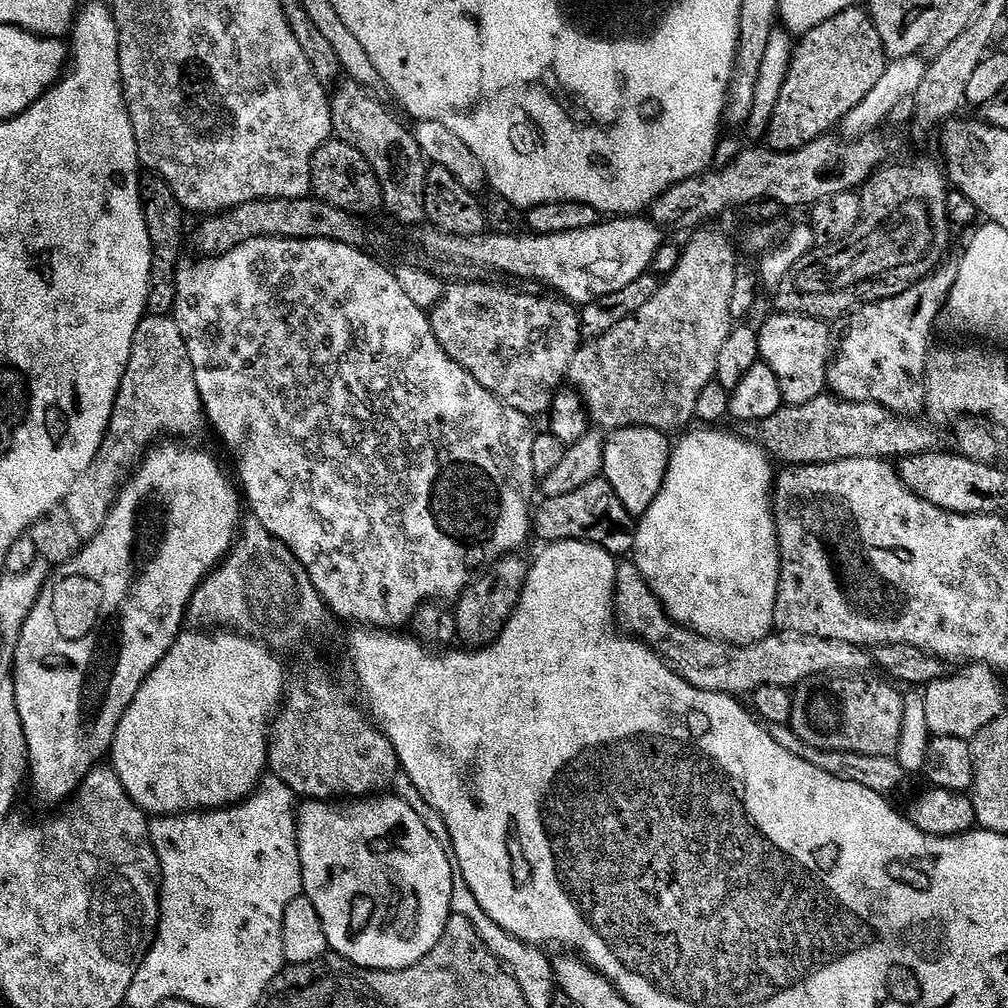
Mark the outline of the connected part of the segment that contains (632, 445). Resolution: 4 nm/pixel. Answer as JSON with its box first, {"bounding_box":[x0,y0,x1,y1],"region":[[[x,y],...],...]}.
{"bounding_box":[603,427,673,518],"region":[[[652,427],[615,429],[604,442],[603,477],[618,494],[629,517],[639,518],[648,512],[661,492],[671,460],[673,443],[671,437]]]}

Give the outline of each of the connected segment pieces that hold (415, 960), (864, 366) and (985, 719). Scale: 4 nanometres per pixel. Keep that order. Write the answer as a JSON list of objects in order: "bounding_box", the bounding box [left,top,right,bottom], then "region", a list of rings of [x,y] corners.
[{"bounding_box":[298,794,454,972],"region":[[[377,794],[371,798],[356,798],[351,802],[340,802],[335,806],[329,806],[324,802],[314,802],[308,809],[301,811],[298,816],[298,827],[300,829],[300,861],[304,870],[303,895],[312,900],[317,908],[318,918],[324,927],[329,949],[341,952],[353,960],[353,965],[364,970],[373,972],[401,972],[407,968],[413,968],[421,964],[428,956],[431,956],[440,947],[453,919],[452,910],[452,885],[454,883],[454,860],[449,849],[436,835],[426,826],[426,822],[413,810],[399,795]]]},{"bounding_box":[826,267,956,410],"region":[[[955,267],[942,268],[938,272],[931,271],[928,276],[907,288],[902,294],[863,305],[849,315],[850,320],[844,332],[845,337],[841,344],[839,341],[835,356],[829,363],[826,381],[829,391],[837,399],[881,403],[893,410],[899,409],[899,404],[908,402],[918,404],[920,408],[925,407],[927,369],[930,362],[928,340],[932,336],[939,314],[941,316],[947,305],[948,296],[956,281],[956,271]]]},{"bounding_box":[924,664,1006,741],"region":[[[988,664],[965,665],[960,672],[947,675],[926,686],[924,712],[928,716],[929,733],[973,741],[984,727],[1005,713],[1006,696],[999,676]]]}]

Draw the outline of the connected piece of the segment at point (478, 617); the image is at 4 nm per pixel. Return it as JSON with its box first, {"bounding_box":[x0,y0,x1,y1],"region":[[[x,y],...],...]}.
{"bounding_box":[455,554,529,646],"region":[[[513,554],[501,558],[478,579],[475,579],[469,588],[465,589],[458,598],[455,635],[460,635],[468,646],[487,646],[500,639],[513,613],[520,604],[521,594],[524,592],[525,582],[528,579],[529,563]]]}

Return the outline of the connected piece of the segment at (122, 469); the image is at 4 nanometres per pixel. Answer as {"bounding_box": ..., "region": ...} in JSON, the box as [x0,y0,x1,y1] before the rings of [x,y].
{"bounding_box":[66,314,206,538],"region":[[[148,314],[138,326],[134,334],[134,342],[130,350],[130,362],[126,366],[126,374],[122,378],[120,393],[114,406],[112,421],[96,461],[90,470],[72,487],[66,501],[67,519],[71,520],[79,530],[81,537],[88,538],[94,530],[99,529],[102,521],[111,512],[116,498],[122,492],[126,481],[133,475],[134,466],[141,463],[142,457],[149,451],[152,439],[159,432],[196,432],[206,424],[206,413],[200,402],[200,391],[196,385],[196,371],[188,357],[186,342],[182,338],[182,330],[178,322],[168,314]]]}

